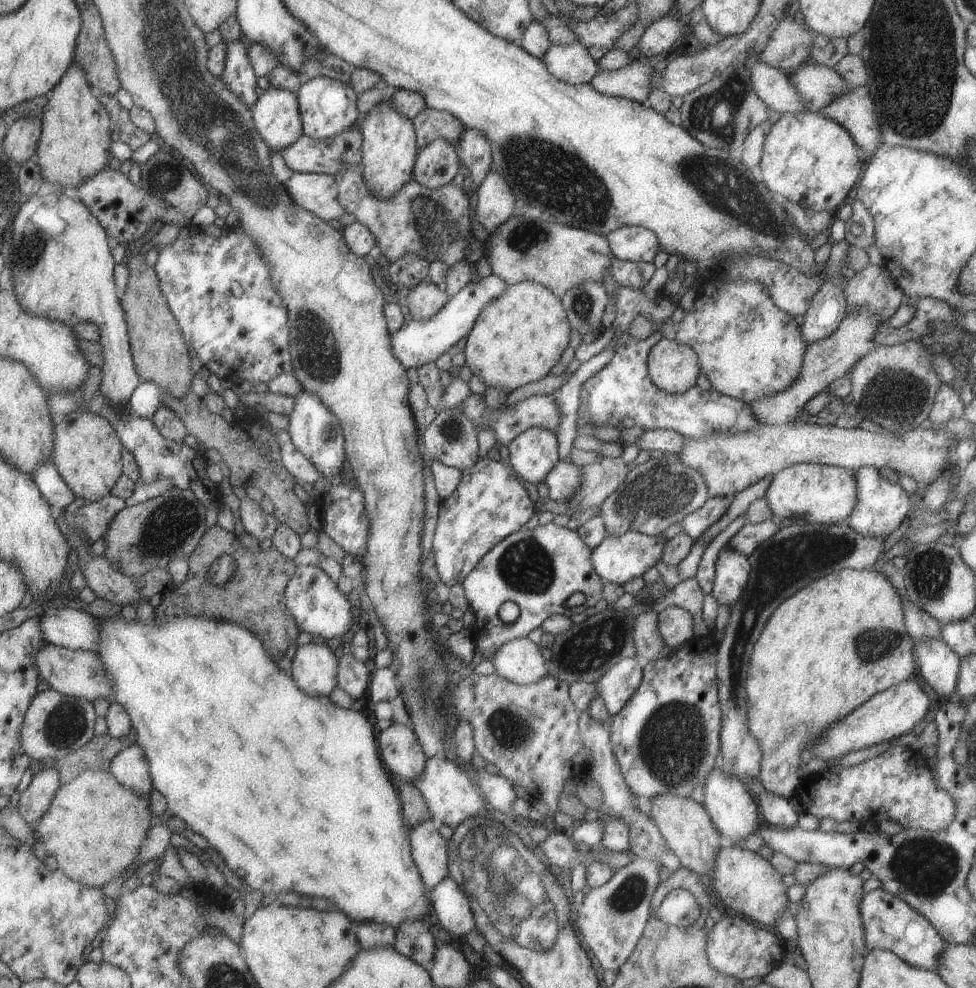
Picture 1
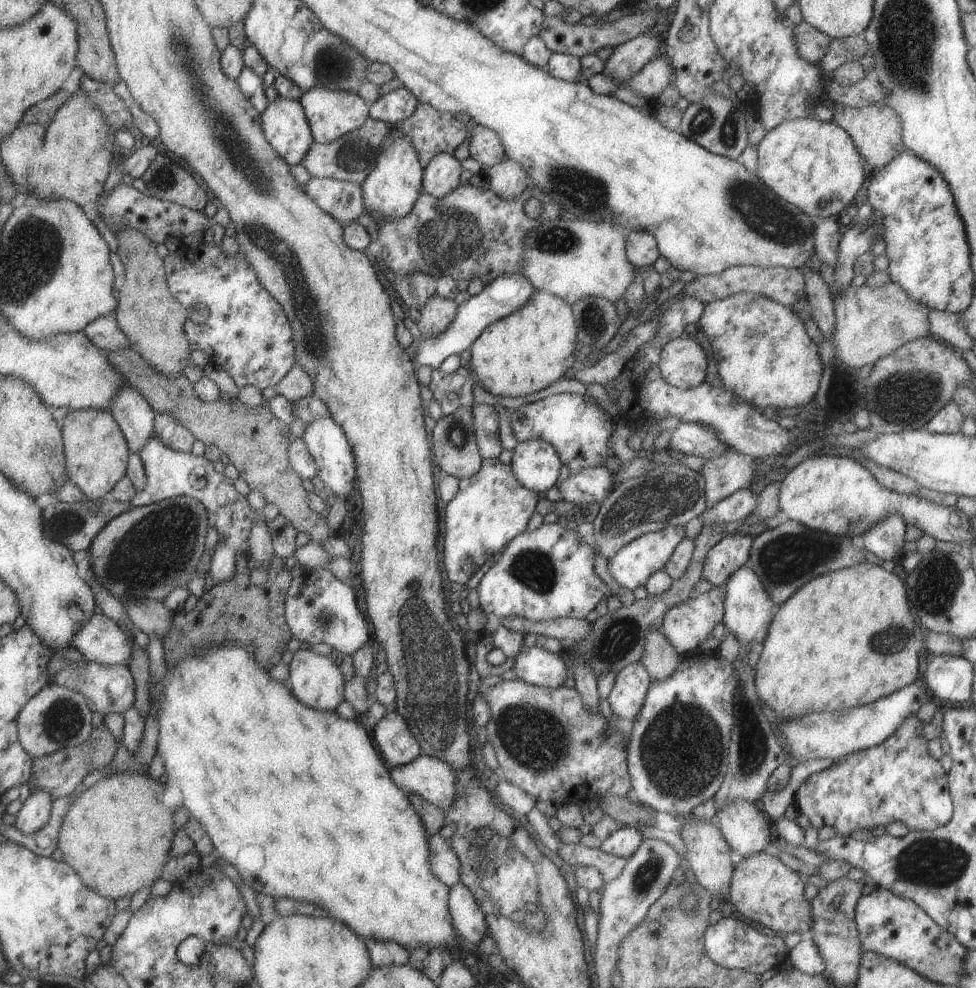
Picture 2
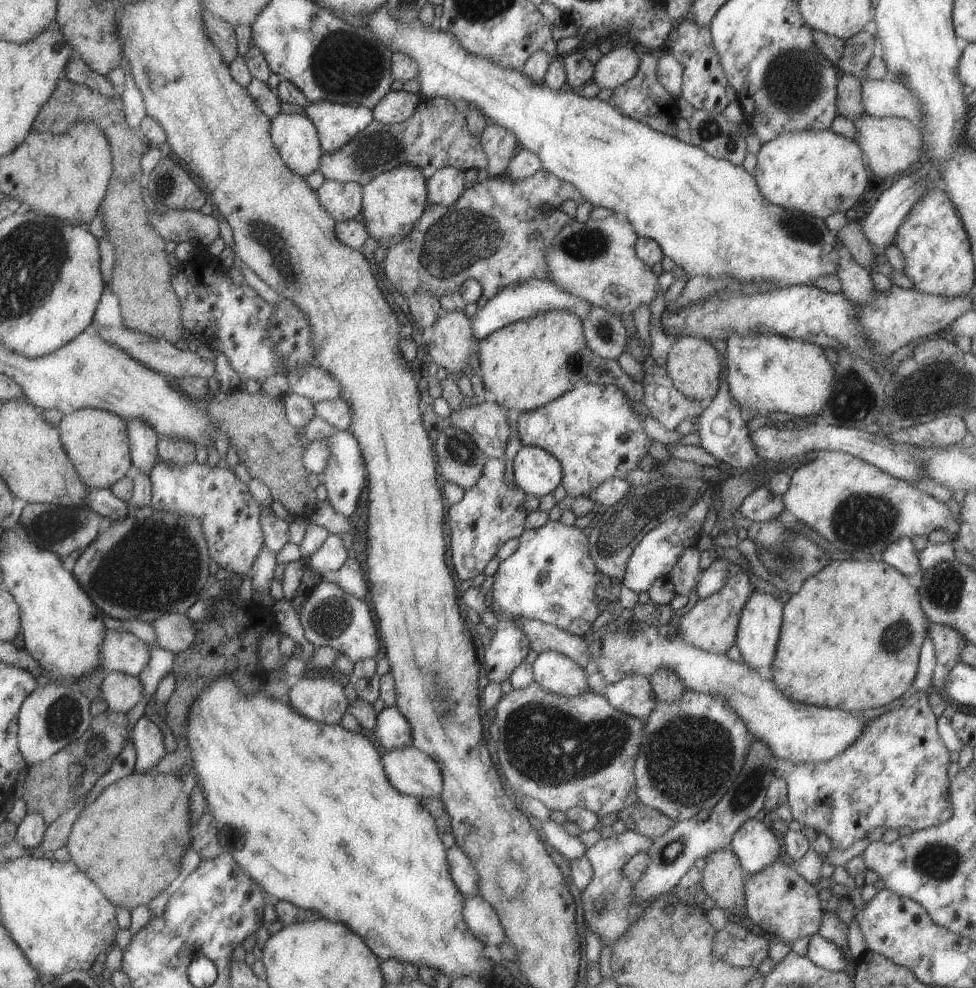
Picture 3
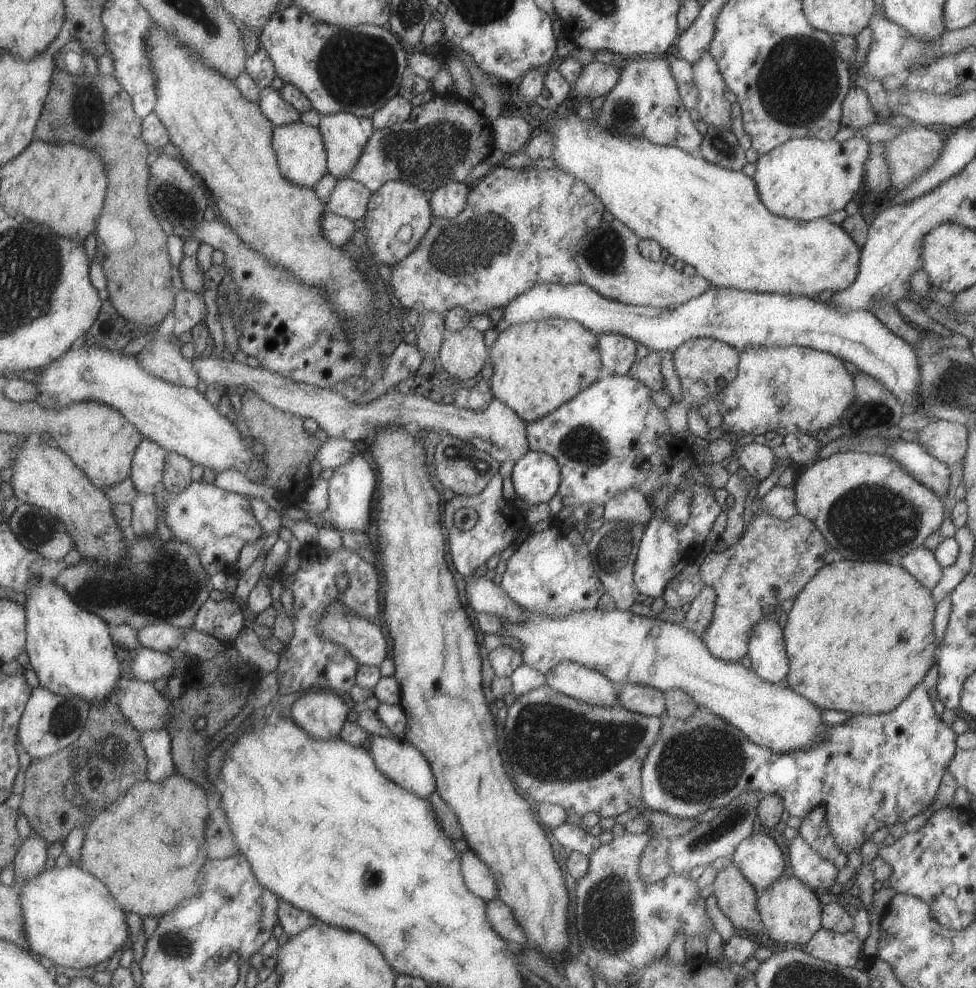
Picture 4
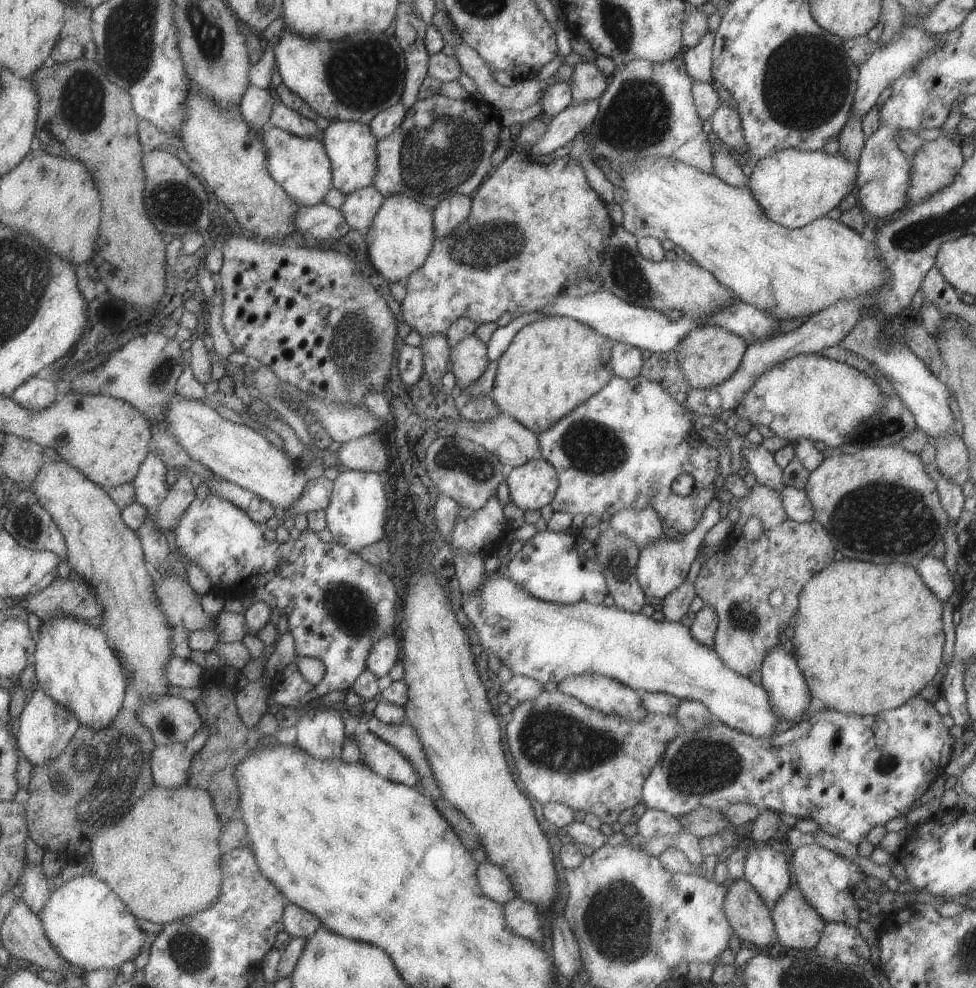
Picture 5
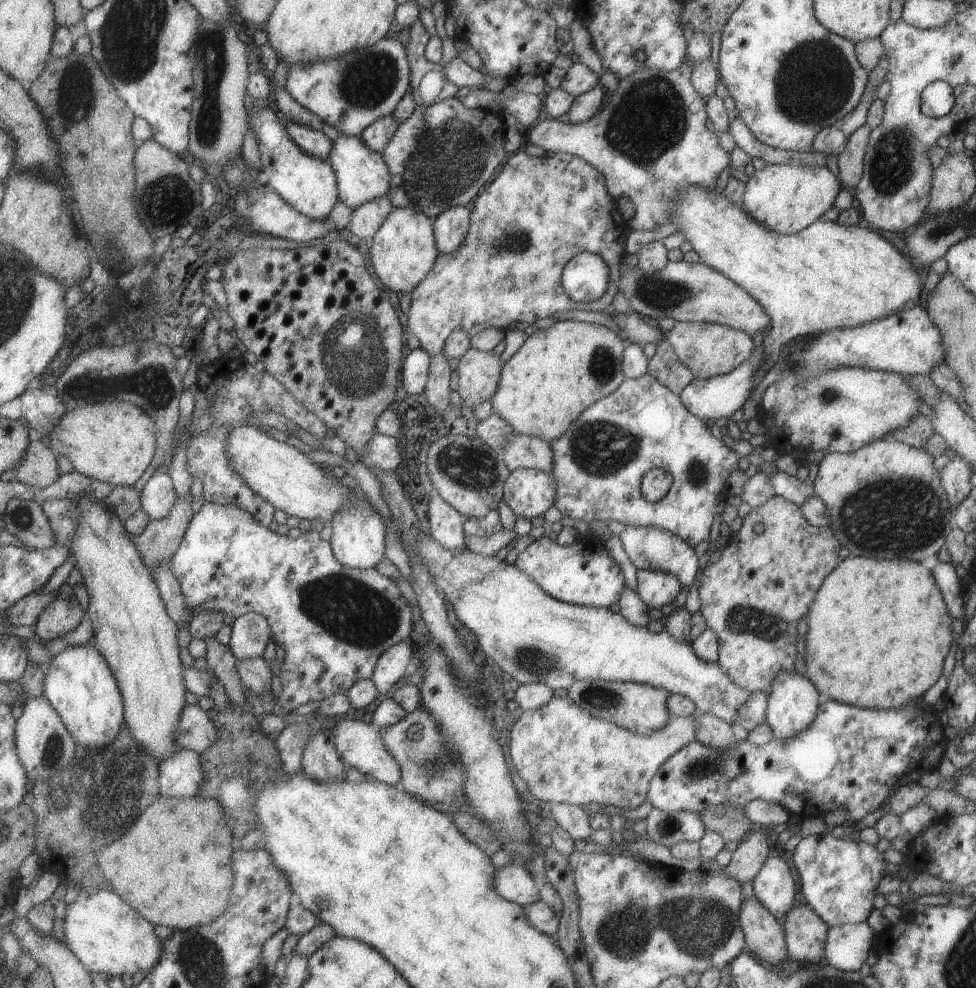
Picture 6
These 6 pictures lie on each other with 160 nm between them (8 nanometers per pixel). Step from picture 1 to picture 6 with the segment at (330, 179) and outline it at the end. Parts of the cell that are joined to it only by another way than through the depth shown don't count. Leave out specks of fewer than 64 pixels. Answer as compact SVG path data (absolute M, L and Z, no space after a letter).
M386 196L364 202L357 208L352 209L346 229L351 234L355 234L357 238L364 238L370 242L380 224L383 224L392 210L393 206Z

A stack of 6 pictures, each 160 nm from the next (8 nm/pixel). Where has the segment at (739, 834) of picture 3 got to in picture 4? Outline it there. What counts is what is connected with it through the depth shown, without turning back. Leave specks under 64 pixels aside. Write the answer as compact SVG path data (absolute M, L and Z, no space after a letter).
M762 830L744 838L729 859L758 892L765 890L781 876L785 868L781 850Z

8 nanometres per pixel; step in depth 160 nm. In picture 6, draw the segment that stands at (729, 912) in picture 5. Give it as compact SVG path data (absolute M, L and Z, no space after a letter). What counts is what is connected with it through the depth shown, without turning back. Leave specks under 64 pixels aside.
M754 896L742 900L738 919L745 944L755 957L772 965L788 958L784 928Z

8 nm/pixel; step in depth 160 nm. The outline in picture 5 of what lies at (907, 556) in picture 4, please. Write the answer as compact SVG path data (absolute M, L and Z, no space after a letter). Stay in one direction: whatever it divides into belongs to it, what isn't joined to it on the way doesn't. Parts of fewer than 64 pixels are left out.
M931 554L925 555L919 561L915 570L919 572L919 576L923 578L923 582L925 582L927 588L929 588L942 603L945 603L947 598L951 596L955 584L943 561L933 557Z

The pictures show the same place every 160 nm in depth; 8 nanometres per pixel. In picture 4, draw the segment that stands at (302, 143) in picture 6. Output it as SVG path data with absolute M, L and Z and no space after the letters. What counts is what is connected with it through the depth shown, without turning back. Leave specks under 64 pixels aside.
M272 87L260 89L257 104L273 126L299 121L297 110Z

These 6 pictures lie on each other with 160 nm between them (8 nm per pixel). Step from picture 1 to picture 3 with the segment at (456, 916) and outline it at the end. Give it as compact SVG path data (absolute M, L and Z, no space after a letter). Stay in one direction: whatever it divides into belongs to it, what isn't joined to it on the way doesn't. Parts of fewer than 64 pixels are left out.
M464 895L463 918L473 936L486 945L506 942L500 920L494 908L477 895Z

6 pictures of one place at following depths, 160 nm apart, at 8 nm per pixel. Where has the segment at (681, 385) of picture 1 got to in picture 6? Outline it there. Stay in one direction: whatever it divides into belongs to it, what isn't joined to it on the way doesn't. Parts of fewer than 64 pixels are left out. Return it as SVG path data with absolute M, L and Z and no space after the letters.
M675 321L663 338L673 347L679 362L686 366L695 379L706 379L731 372L739 363L749 358L754 349L751 337L725 325L706 322Z

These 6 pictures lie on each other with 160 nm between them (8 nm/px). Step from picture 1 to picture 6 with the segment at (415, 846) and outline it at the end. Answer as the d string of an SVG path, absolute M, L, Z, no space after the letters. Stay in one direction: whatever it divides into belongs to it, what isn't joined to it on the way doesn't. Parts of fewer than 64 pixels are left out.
M518 862L495 871L494 889L500 897L522 907L540 900L538 881Z

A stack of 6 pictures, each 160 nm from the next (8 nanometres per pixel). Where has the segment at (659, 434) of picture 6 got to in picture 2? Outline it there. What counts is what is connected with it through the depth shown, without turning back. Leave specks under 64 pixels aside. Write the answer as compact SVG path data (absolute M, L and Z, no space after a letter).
M587 392L585 395L557 393L512 409L510 428L517 441L539 439L551 444L559 460L568 468L569 475L577 474L587 467L602 466L606 458L614 455L609 442L615 429L614 421Z

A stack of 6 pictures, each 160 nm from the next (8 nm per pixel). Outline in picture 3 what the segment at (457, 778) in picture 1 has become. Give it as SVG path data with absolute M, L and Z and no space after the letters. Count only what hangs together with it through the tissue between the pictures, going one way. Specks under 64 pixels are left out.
M409 747L385 749L380 761L393 788L417 799L440 796L442 776L438 764L424 752Z

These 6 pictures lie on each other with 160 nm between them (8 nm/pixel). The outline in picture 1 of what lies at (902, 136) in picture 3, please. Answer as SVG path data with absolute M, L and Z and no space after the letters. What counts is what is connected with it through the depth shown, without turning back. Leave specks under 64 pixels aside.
M850 87L849 92L831 100L831 104L823 106L819 113L849 132L853 142L864 153L864 159L870 158L878 147L882 147L875 108L867 87Z

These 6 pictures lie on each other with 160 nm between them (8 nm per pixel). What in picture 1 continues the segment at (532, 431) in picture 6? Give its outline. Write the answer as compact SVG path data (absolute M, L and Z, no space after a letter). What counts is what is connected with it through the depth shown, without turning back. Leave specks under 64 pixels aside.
M525 280L503 288L503 292L494 300L489 300L481 308L481 312L467 332L465 342L465 365L469 367L473 376L476 376L485 387L499 386L507 391L544 378L551 367L559 361L561 353L569 342L570 325L568 324L563 306L547 288L541 284Z

